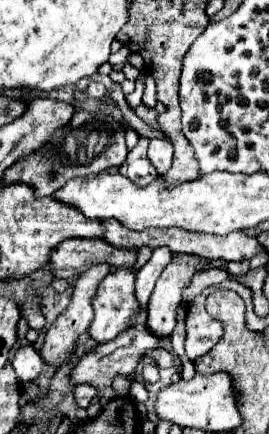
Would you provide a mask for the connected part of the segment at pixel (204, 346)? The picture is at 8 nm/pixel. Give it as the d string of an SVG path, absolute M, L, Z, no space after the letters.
M212 286L198 294L188 304L186 314L186 356L194 362L208 354L222 336L222 326L218 320L212 320L204 310L204 300L212 292Z

